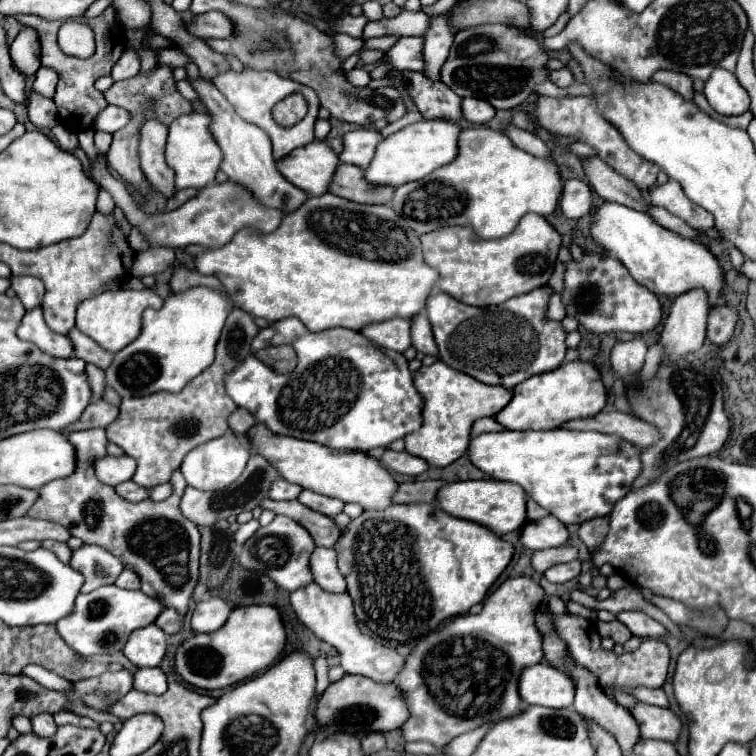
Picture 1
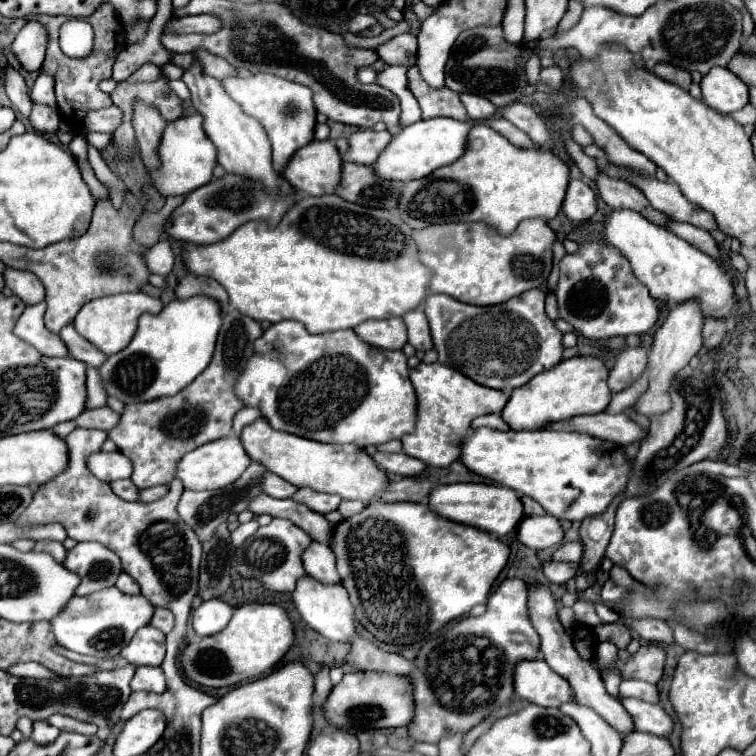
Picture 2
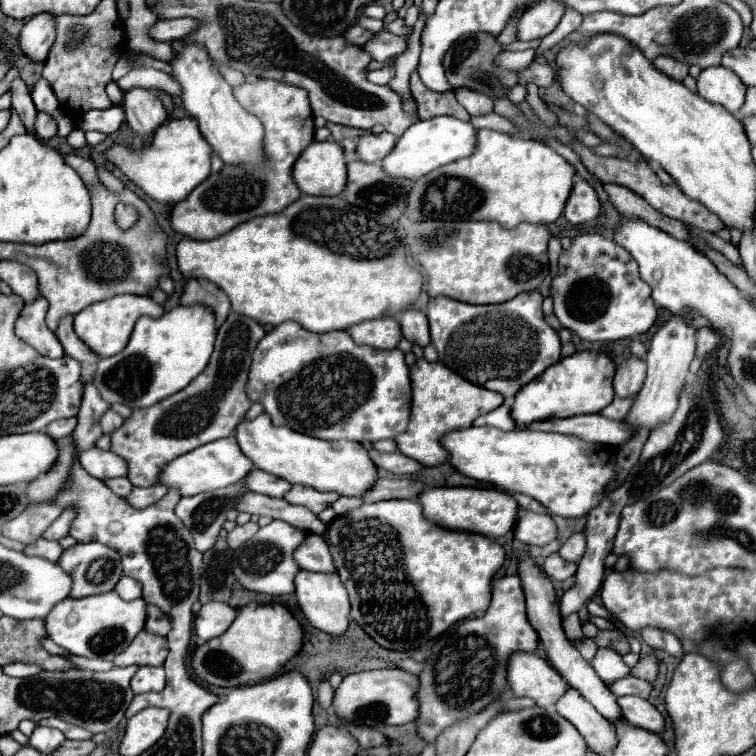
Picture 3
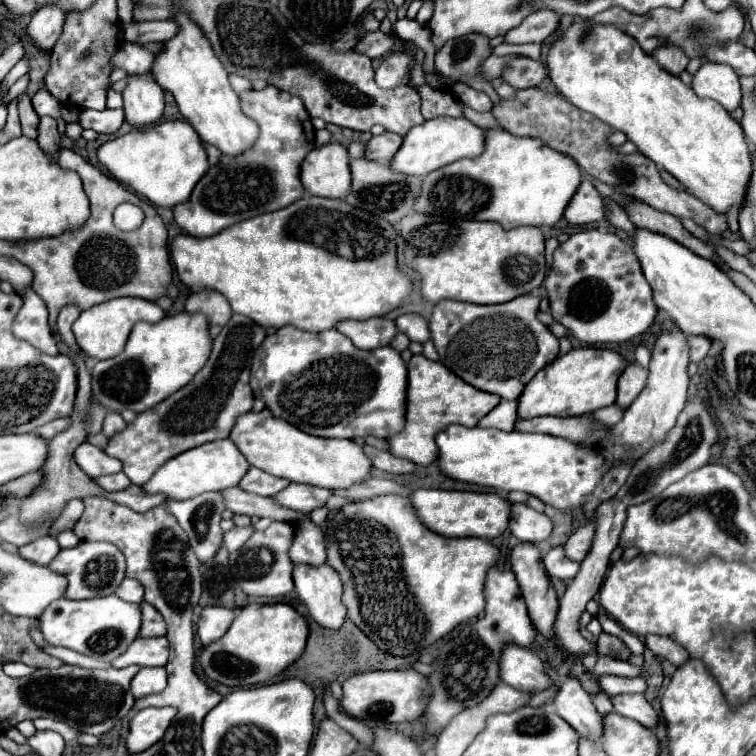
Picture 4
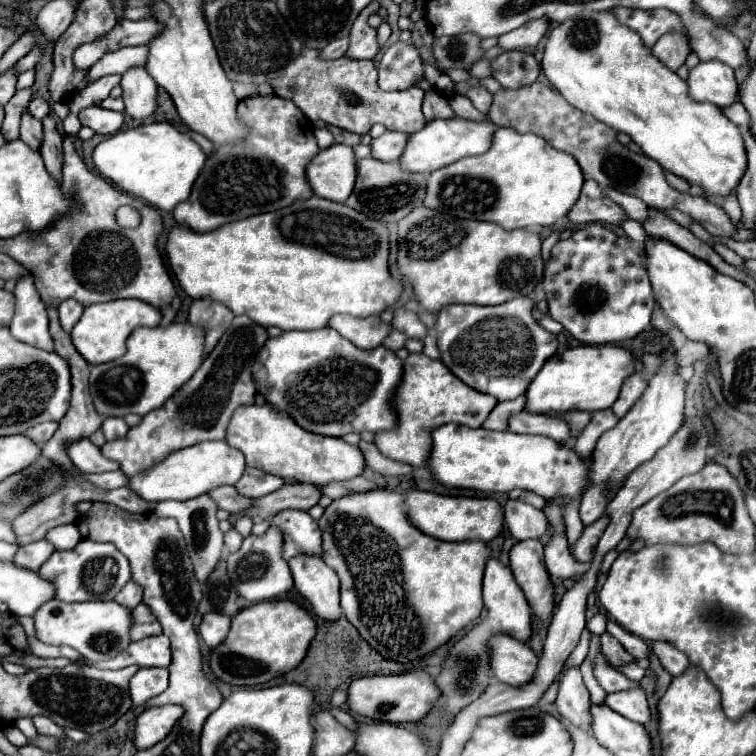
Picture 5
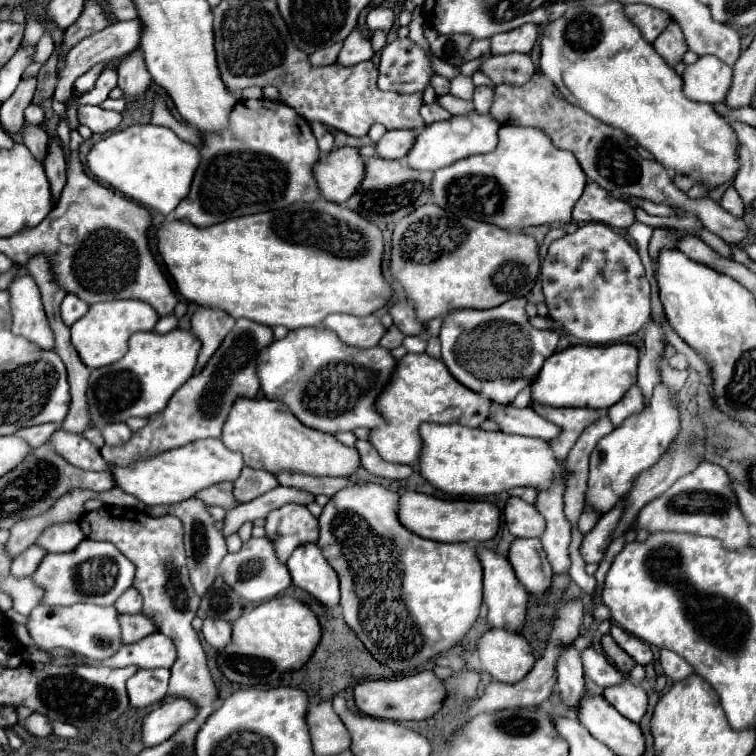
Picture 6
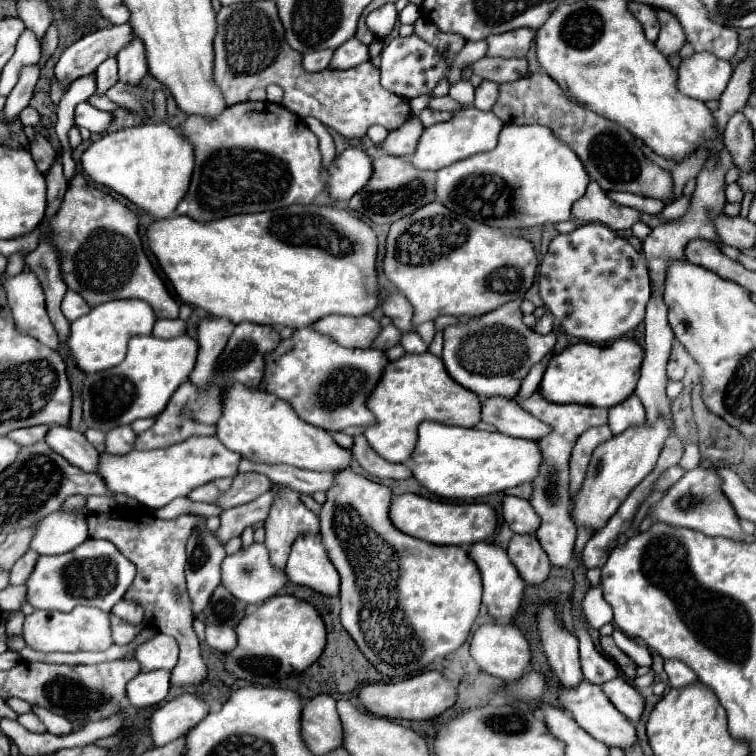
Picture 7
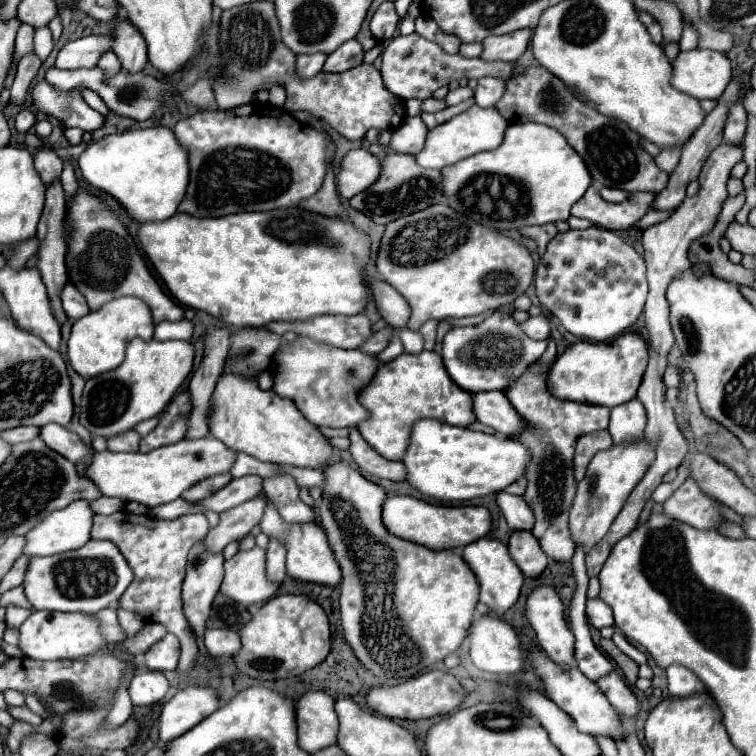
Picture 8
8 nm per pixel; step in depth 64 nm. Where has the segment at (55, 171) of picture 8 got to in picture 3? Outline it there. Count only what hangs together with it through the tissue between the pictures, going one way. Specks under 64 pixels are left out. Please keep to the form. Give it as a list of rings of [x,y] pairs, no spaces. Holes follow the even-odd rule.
[[[20,78],[14,80],[14,84],[12,84],[12,108],[18,112],[26,132],[34,134],[34,120],[36,120],[36,112],[38,110],[34,108],[30,92],[28,92],[26,84]]]

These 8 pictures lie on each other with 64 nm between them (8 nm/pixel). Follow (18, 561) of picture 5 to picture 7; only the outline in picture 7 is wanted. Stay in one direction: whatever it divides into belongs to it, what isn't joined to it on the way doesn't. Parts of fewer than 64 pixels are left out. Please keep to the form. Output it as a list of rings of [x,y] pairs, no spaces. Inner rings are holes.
[[[28,550],[24,556],[20,556],[20,558],[16,560],[16,564],[12,566],[12,570],[10,570],[10,580],[8,580],[8,584],[10,584],[10,586],[24,584],[24,582],[28,580],[28,576],[30,576],[34,564],[36,564],[36,558],[38,558],[38,554],[36,554],[36,552],[30,552],[30,550]]]

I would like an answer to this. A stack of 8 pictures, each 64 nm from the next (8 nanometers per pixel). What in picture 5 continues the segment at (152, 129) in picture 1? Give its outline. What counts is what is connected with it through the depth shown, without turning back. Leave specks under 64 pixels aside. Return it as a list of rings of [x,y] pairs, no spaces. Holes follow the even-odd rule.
[[[134,66],[122,74],[120,80],[126,114],[136,120],[148,118],[156,110],[156,82],[144,66]]]

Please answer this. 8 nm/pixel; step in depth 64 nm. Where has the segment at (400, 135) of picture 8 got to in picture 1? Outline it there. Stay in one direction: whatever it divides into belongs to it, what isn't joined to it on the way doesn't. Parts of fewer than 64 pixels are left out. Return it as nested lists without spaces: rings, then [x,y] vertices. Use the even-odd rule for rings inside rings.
[[[360,128],[344,134],[344,152],[340,154],[340,162],[366,168],[372,162],[376,144],[380,144],[382,138],[384,136],[372,128]]]

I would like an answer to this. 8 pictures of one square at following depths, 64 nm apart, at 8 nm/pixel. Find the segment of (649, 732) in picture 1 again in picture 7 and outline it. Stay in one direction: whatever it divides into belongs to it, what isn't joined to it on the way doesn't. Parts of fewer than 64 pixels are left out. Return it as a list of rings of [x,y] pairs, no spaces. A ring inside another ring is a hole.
[[[616,676],[614,680],[608,680],[602,684],[604,694],[610,698],[610,702],[616,706],[616,710],[620,710],[630,722],[636,722],[642,714],[644,708],[644,700],[638,688],[630,686],[624,676]]]

